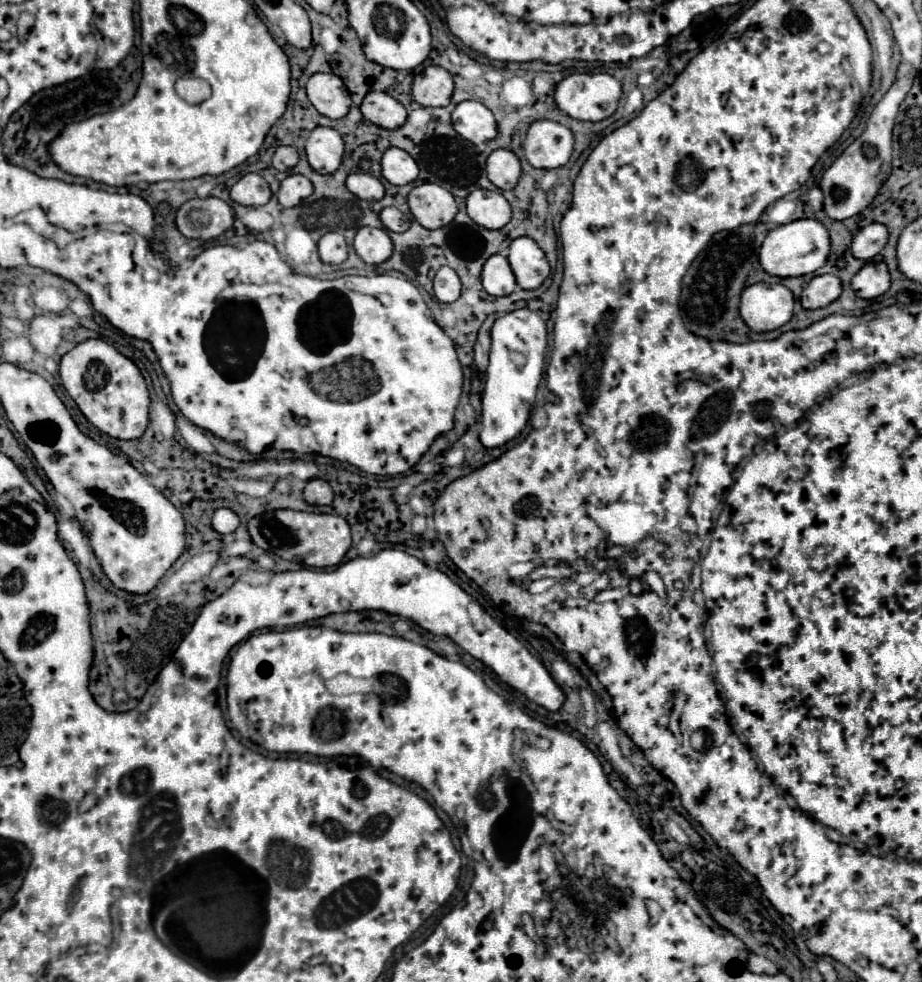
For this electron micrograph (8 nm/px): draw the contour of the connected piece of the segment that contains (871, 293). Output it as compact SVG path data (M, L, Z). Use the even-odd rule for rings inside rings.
M883 261L865 263L865 267L853 277L851 287L861 299L875 299L889 289L889 271Z

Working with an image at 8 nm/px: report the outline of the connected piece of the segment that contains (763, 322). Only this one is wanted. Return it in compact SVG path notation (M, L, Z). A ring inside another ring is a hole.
M755 283L741 295L739 313L753 331L773 331L785 325L795 307L793 293L781 283Z

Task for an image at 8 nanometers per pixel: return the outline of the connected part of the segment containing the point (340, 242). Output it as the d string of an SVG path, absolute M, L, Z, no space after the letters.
M329 231L319 239L319 257L323 263L339 265L347 259L347 243L345 237L337 231Z

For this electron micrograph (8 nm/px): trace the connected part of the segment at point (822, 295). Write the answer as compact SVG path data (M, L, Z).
M817 275L801 295L805 309L819 309L833 303L841 295L841 279L837 275Z

